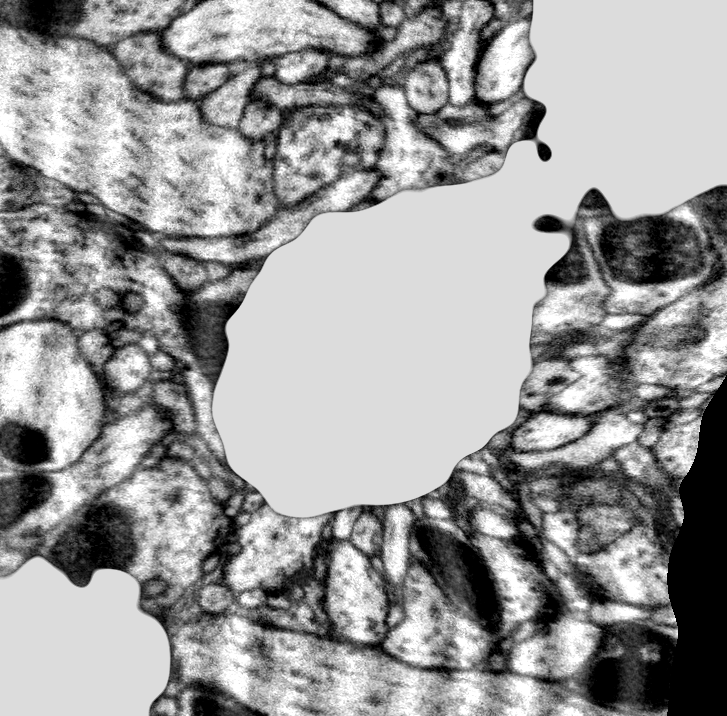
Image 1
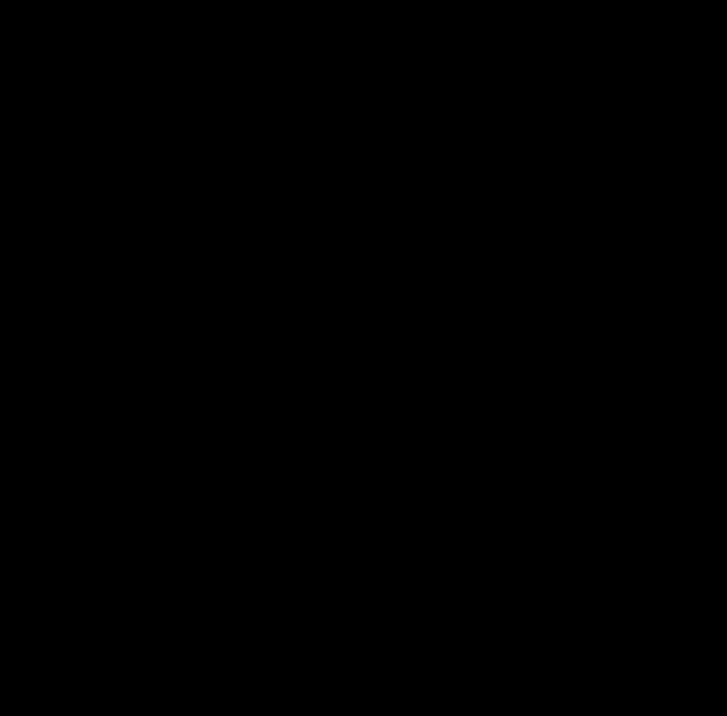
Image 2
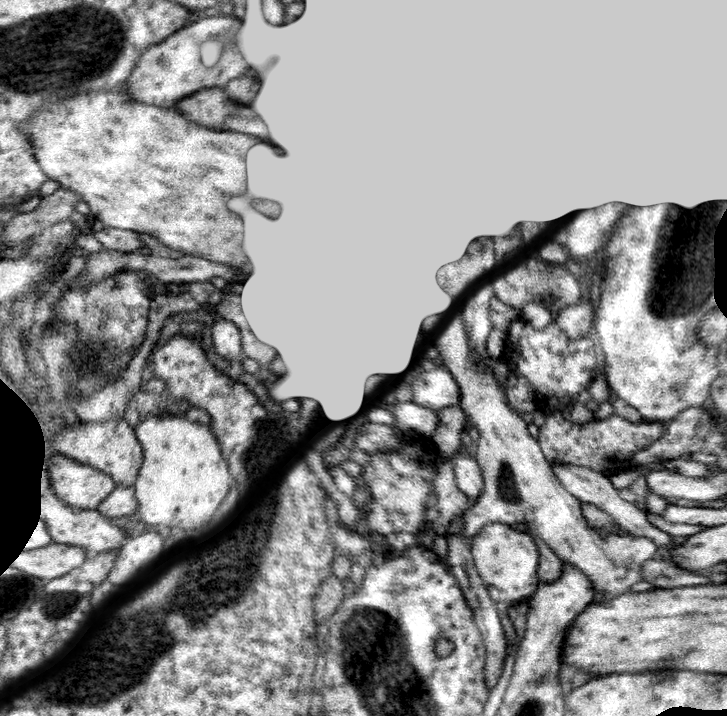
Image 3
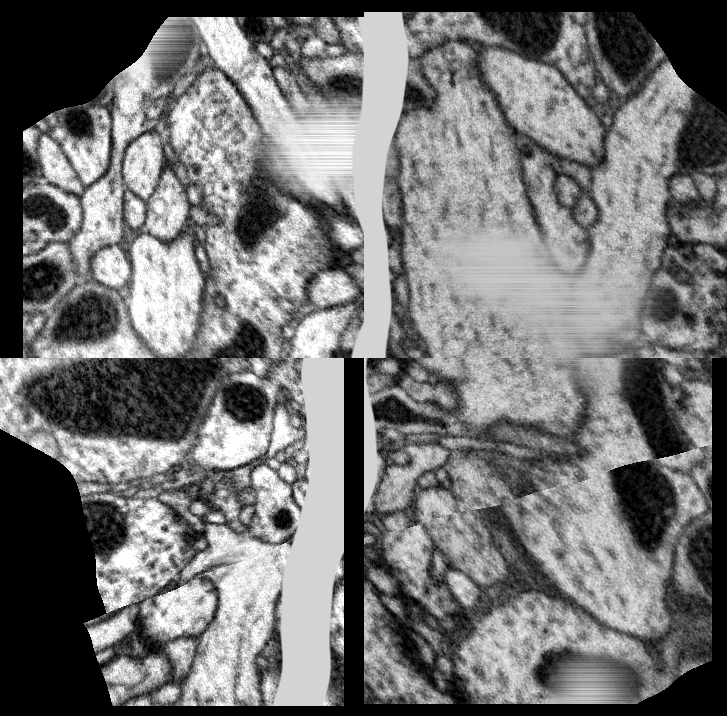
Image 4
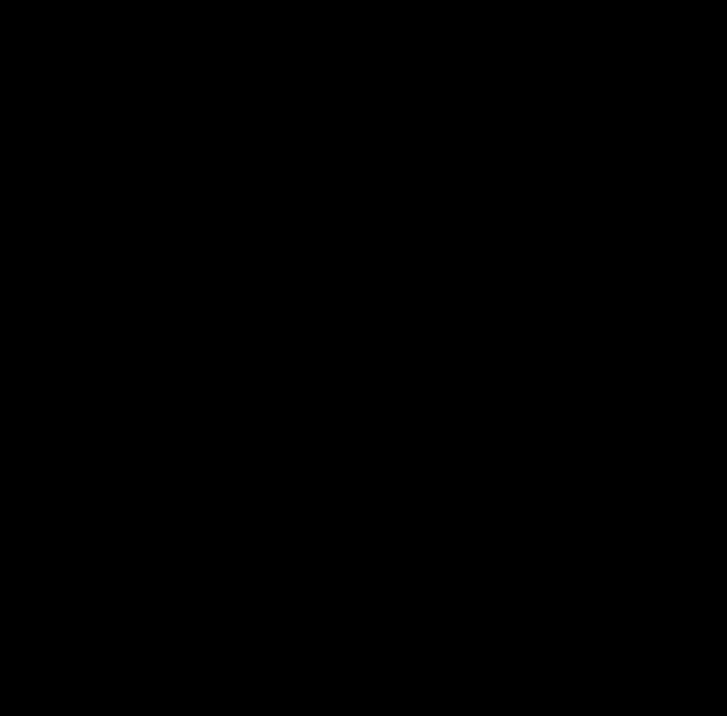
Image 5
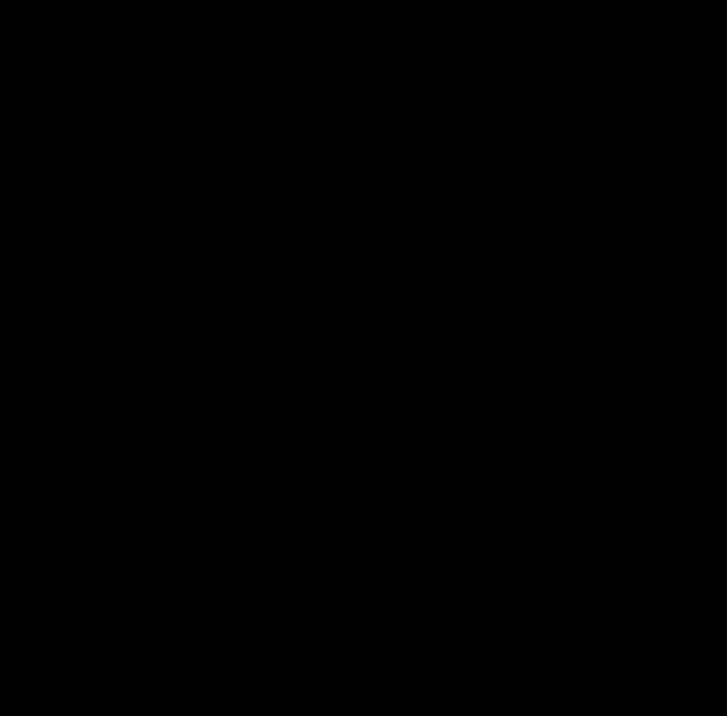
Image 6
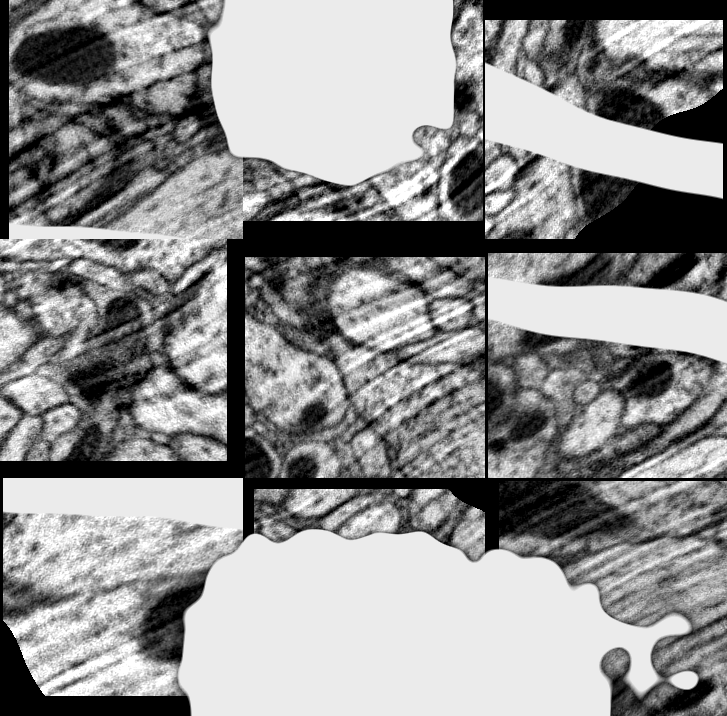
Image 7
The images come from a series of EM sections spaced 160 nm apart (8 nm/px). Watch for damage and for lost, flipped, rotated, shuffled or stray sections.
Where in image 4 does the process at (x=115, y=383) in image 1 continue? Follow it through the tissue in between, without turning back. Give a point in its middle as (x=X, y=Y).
(x=333, y=287)

